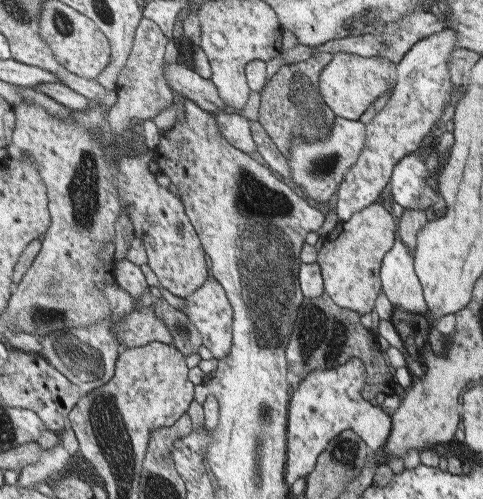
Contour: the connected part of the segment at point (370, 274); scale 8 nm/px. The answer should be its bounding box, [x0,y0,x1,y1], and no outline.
[317,203,398,314]

